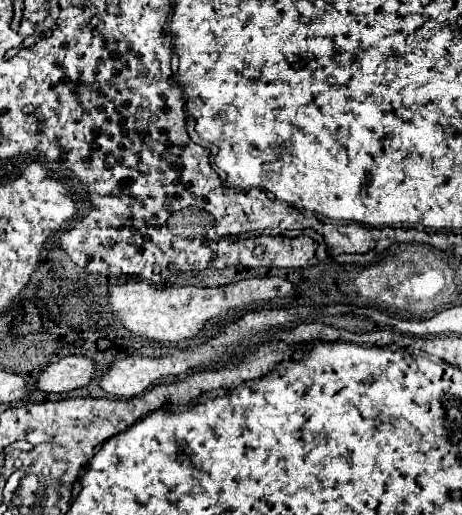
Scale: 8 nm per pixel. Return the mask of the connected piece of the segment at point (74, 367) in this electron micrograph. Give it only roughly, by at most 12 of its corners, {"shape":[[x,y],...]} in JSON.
{"shape":[[71,355],[37,377],[43,393],[67,393],[93,379],[93,361]]}

